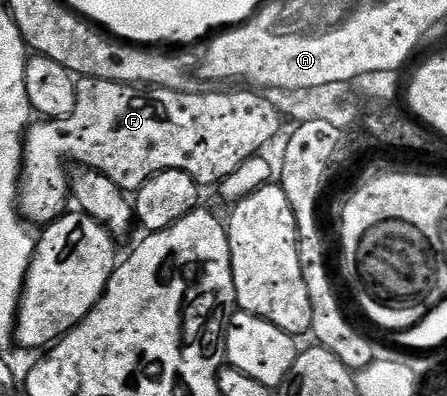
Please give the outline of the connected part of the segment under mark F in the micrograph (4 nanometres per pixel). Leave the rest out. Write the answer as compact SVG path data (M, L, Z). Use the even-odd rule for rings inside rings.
M91 76L79 79L77 85L76 110L72 110L72 114L68 114L68 118L63 120L42 118L31 123L30 127L26 129L26 139L22 142L22 176L18 180L18 211L22 213L23 220L34 226L51 224L53 220L58 219L67 211L66 199L69 201L72 196L72 180L69 175L66 177L66 163L69 160L74 164L82 164L78 166L83 169L99 172L112 178L112 182L116 182L116 186L120 186L127 194L137 193L138 189L144 186L144 182L148 182L148 178L152 178L164 170L184 170L184 174L188 174L200 186L206 186L206 184L217 186L222 183L224 178L228 178L228 174L232 174L232 170L237 170L242 163L248 162L248 158L257 156L266 150L262 148L268 147L277 138L278 131L284 124L283 115L258 90L246 90L250 92L205 92L205 90L177 92L167 88L145 88L137 84L121 84L115 80L101 80Z

